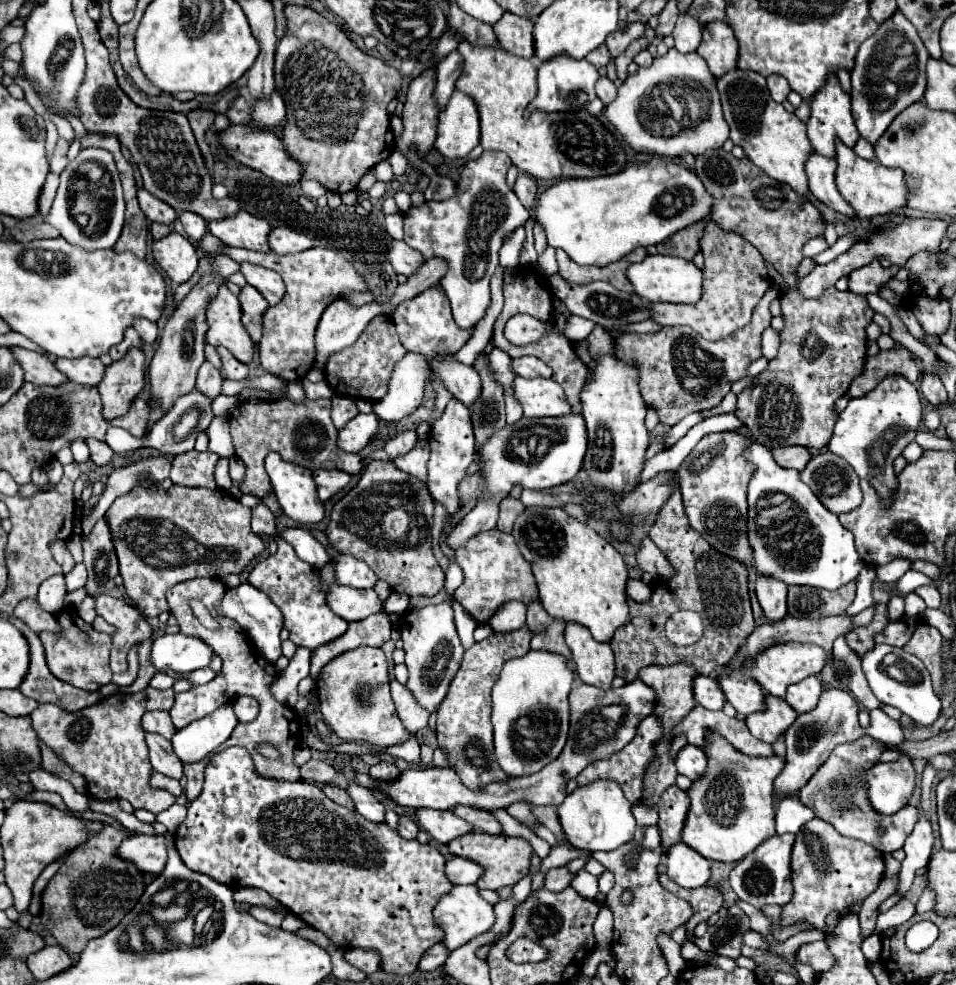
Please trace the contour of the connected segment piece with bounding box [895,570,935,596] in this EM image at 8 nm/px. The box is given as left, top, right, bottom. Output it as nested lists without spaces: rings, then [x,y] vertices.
[[[909,570],[909,572],[895,584],[895,592],[901,594],[901,596],[905,596],[905,594],[917,590],[919,586],[935,586],[935,584],[933,584],[933,580],[927,578],[925,574],[915,572],[915,570]]]

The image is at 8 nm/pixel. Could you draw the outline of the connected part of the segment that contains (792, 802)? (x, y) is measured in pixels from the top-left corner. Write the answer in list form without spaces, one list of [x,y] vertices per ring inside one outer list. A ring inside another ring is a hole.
[[[783,798],[777,804],[777,834],[797,834],[801,830],[801,826],[805,822],[809,822],[813,818],[813,810],[807,808],[805,804],[801,804],[797,798]]]

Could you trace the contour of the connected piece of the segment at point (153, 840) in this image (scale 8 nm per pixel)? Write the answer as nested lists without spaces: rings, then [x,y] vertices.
[[[127,836],[117,848],[117,856],[135,864],[143,874],[161,874],[167,862],[167,846],[163,836]]]

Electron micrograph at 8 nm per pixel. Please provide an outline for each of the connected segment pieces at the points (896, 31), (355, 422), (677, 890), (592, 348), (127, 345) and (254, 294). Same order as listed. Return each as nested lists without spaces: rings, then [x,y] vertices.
[[[895,12],[891,20],[879,26],[875,36],[861,44],[855,70],[851,72],[851,110],[861,138],[875,144],[901,110],[923,98],[927,88],[927,60],[929,54],[917,30],[901,12]]]
[[[357,414],[343,430],[339,430],[339,448],[347,452],[361,452],[377,434],[379,418],[371,414]]]
[[[665,874],[659,876],[659,882],[661,882],[661,886],[663,886],[665,890],[673,892],[675,896],[679,896],[679,898],[683,898],[683,900],[687,900],[687,902],[691,904],[693,916],[691,916],[691,920],[687,922],[687,938],[691,938],[691,940],[695,938],[695,936],[693,936],[695,926],[697,926],[699,922],[711,918],[713,914],[717,914],[719,908],[721,908],[721,904],[723,904],[723,896],[721,896],[721,892],[715,890],[715,888],[701,886],[701,888],[695,888],[695,890],[687,890],[687,888],[681,888],[679,884],[671,882]]]
[[[595,326],[587,342],[589,342],[589,352],[593,358],[599,358],[603,354],[615,354],[615,342],[611,336],[605,334],[603,326]]]
[[[133,328],[127,330],[123,342],[121,342],[119,346],[115,346],[115,350],[111,350],[109,356],[111,356],[113,360],[121,360],[121,358],[131,350],[131,348],[139,348],[139,350],[143,350],[143,340],[139,338],[139,334],[137,334]]]
[[[249,284],[243,286],[239,294],[239,302],[243,306],[243,324],[247,326],[247,332],[255,342],[259,342],[261,330],[263,330],[263,314],[267,312],[269,304],[263,298],[263,294]]]

